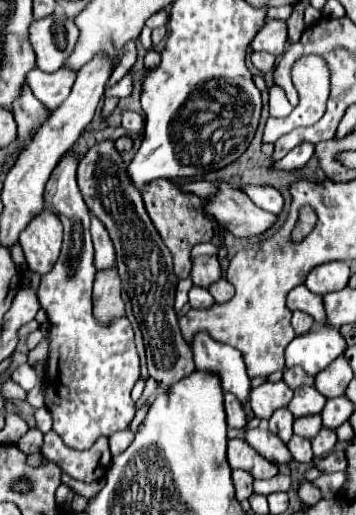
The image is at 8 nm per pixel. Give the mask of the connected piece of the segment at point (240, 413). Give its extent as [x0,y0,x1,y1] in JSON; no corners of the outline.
[224,394,246,428]

